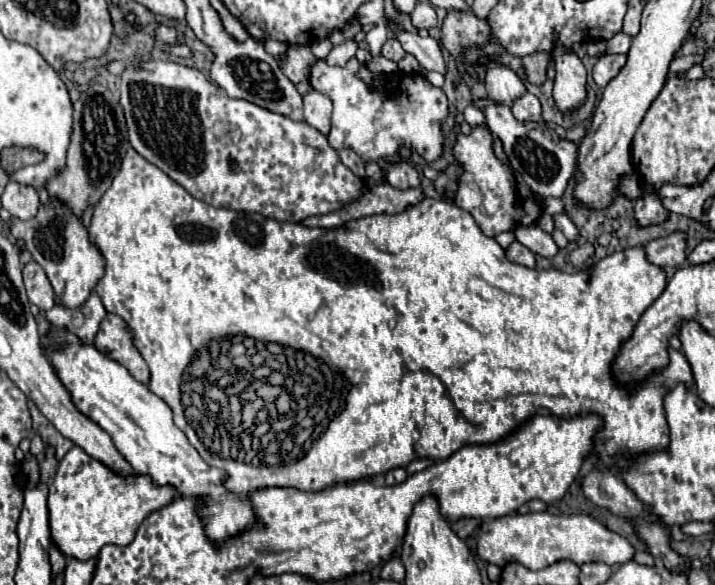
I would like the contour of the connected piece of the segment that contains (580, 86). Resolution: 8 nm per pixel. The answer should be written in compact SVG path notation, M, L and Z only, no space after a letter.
M557 44L555 56L555 88L553 88L553 100L559 112L571 114L577 112L585 100L587 100L587 74L583 62L569 54L567 48L561 48Z

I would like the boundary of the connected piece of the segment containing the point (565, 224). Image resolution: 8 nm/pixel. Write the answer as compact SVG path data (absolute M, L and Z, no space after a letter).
M557 214L555 216L555 226L559 226L561 230L563 230L563 234L567 236L567 240L569 242L577 242L579 238L581 238L581 232L579 232L579 228L569 220L569 216L563 216L563 214Z

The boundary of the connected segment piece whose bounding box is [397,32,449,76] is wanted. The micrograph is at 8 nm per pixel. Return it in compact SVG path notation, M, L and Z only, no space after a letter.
M397 32L397 40L401 42L403 50L407 54L415 56L417 62L425 70L433 70L433 72L439 72L439 74L447 76L449 68L443 62L441 46L439 46L437 40L433 40L433 38L421 38L419 34L409 34L409 32Z

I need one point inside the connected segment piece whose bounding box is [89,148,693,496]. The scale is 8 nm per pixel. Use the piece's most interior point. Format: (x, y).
(478, 344)

